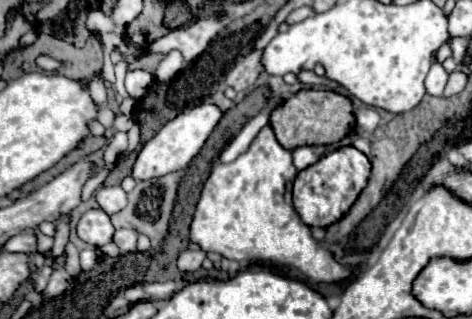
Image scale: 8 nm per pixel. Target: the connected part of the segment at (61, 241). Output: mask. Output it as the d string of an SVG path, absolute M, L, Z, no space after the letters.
M60 218L56 222L56 228L58 230L56 230L56 236L54 236L54 248L52 248L52 254L46 258L46 266L52 266L54 260L64 254L64 248L68 244L68 218Z

